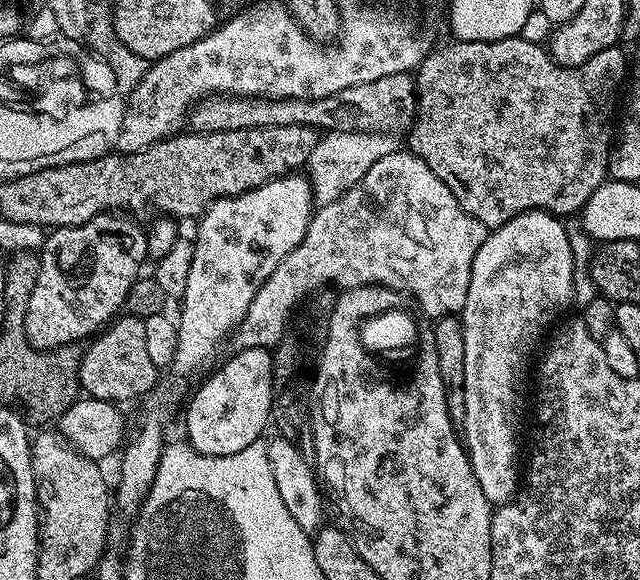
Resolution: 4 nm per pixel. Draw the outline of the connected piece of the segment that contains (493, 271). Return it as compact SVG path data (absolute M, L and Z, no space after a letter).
M530 210L524 214L518 214L513 220L494 227L488 233L486 240L477 248L477 256L473 256L473 272L469 276L469 296L465 296L465 304L461 311L463 335L465 336L465 384L463 395L465 396L465 412L461 423L461 441L467 451L467 459L473 470L473 476L477 478L477 484L481 492L485 494L485 500L492 504L502 504L511 501L516 490L521 485L521 470L515 465L519 462L519 393L523 390L523 381L528 381L527 361L534 359L535 345L543 333L548 333L547 325L562 312L566 306L572 305L571 293L573 292L573 272L575 271L576 251L571 250L571 238L567 230L562 226L556 215L547 213L546 210Z

